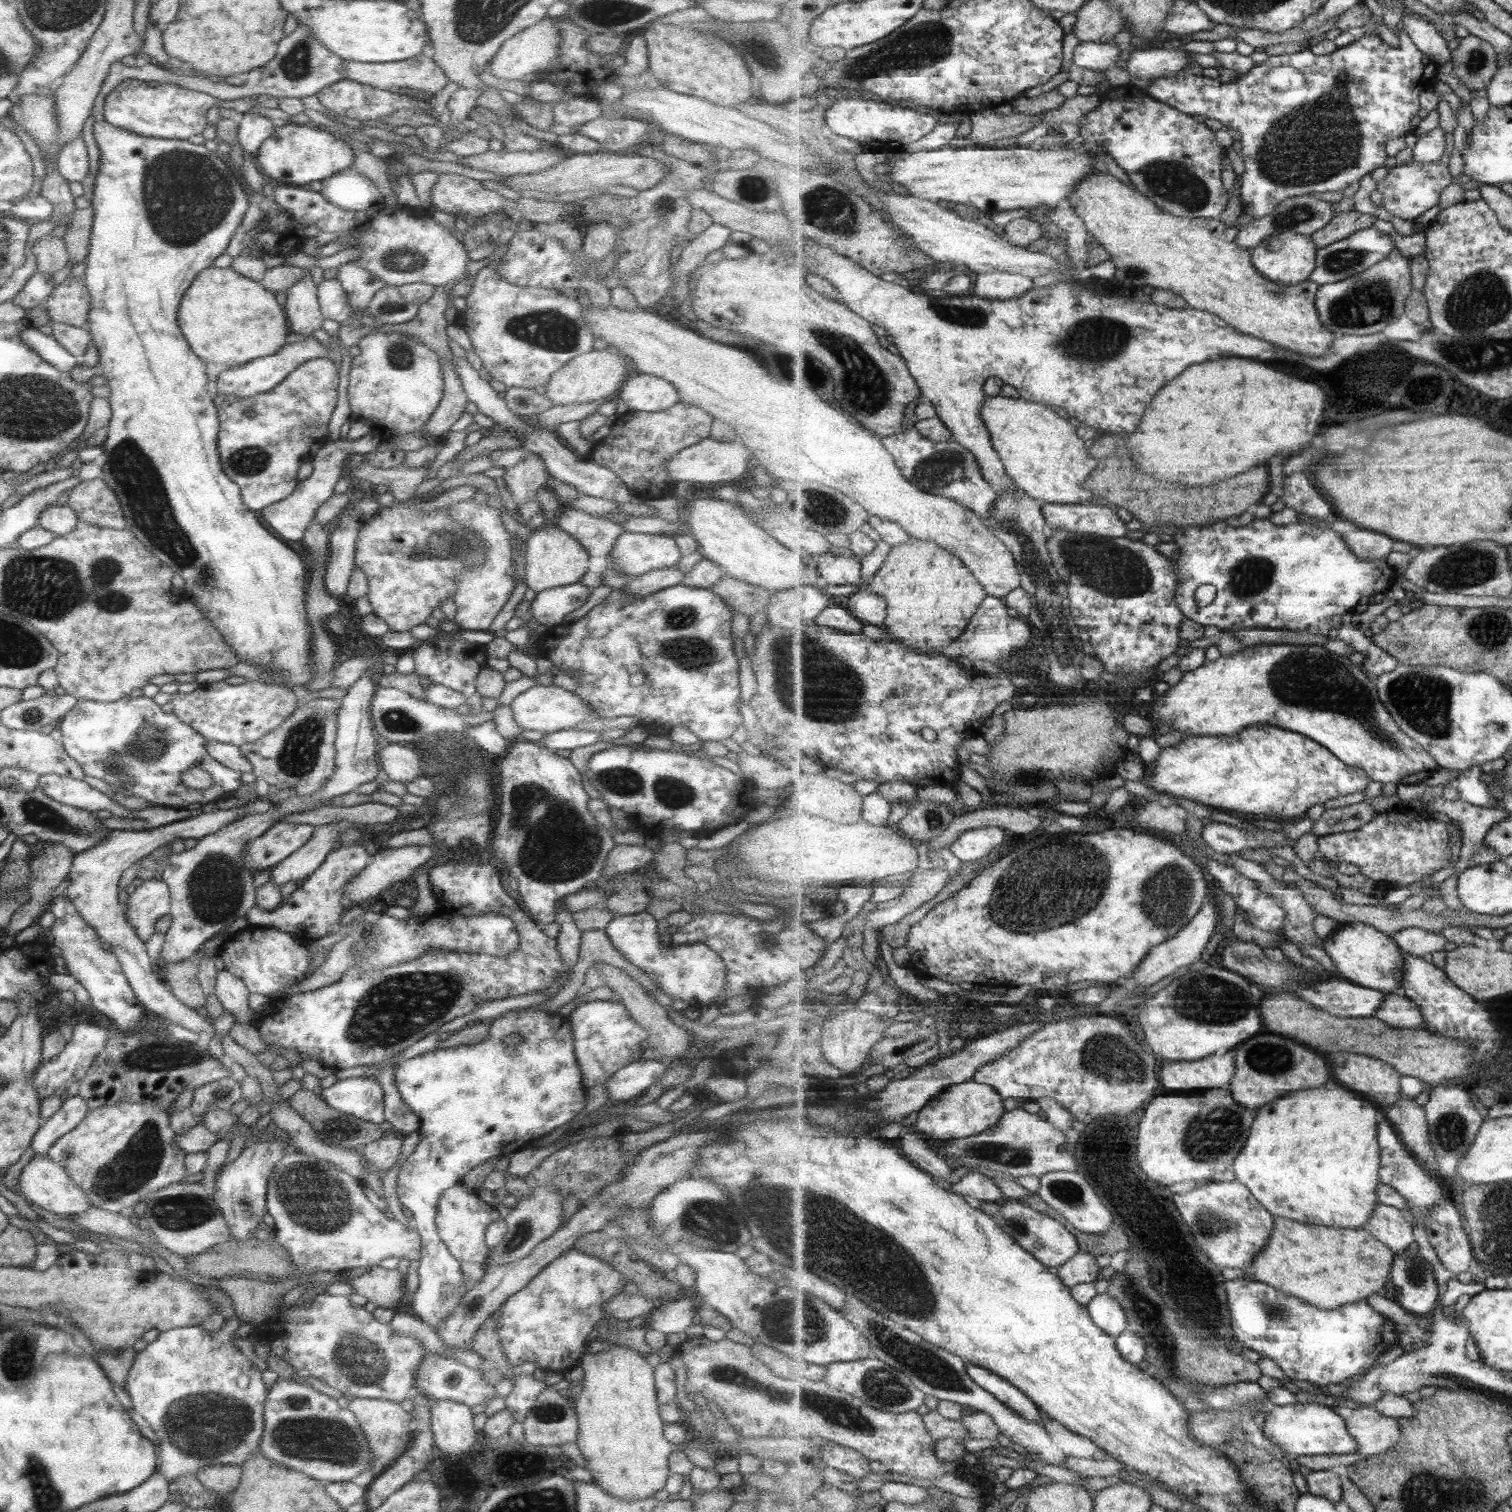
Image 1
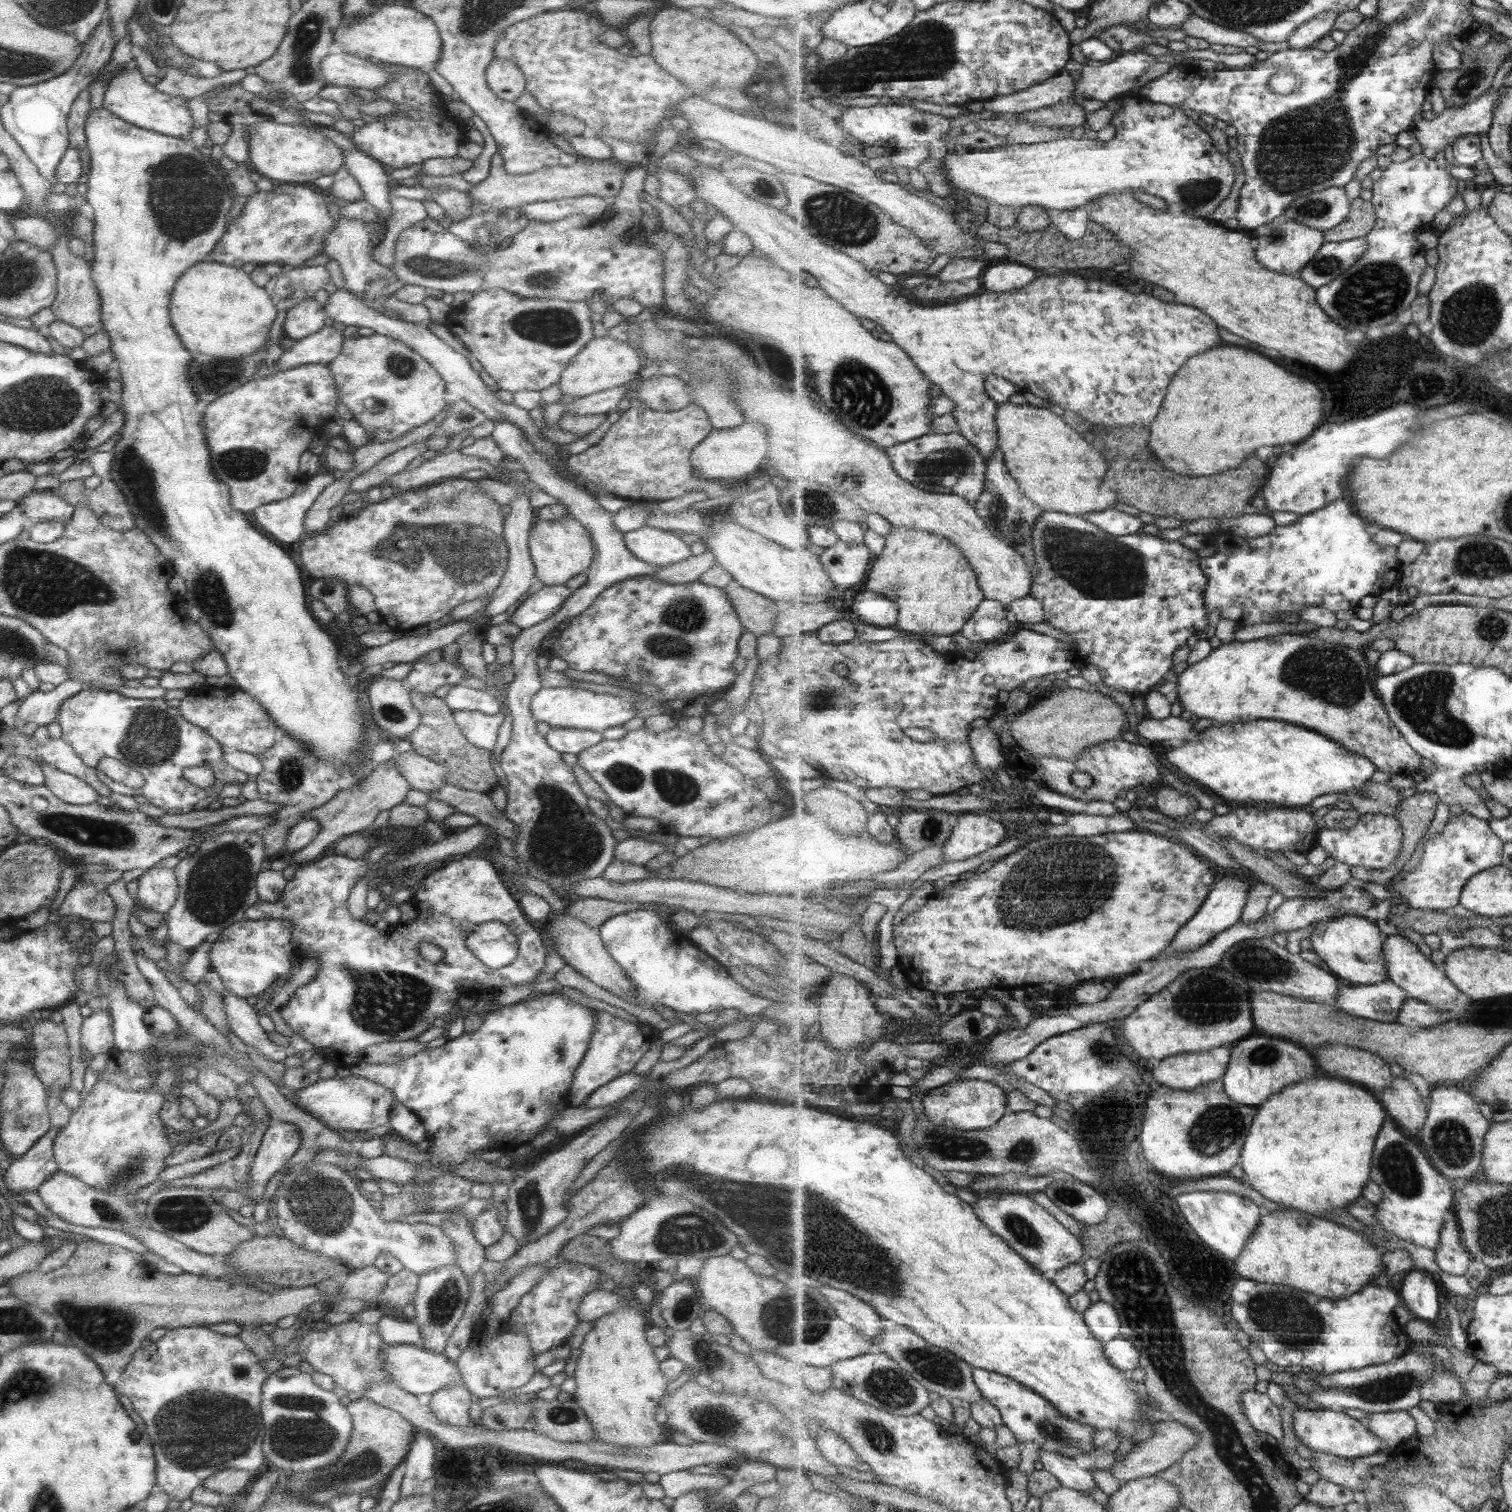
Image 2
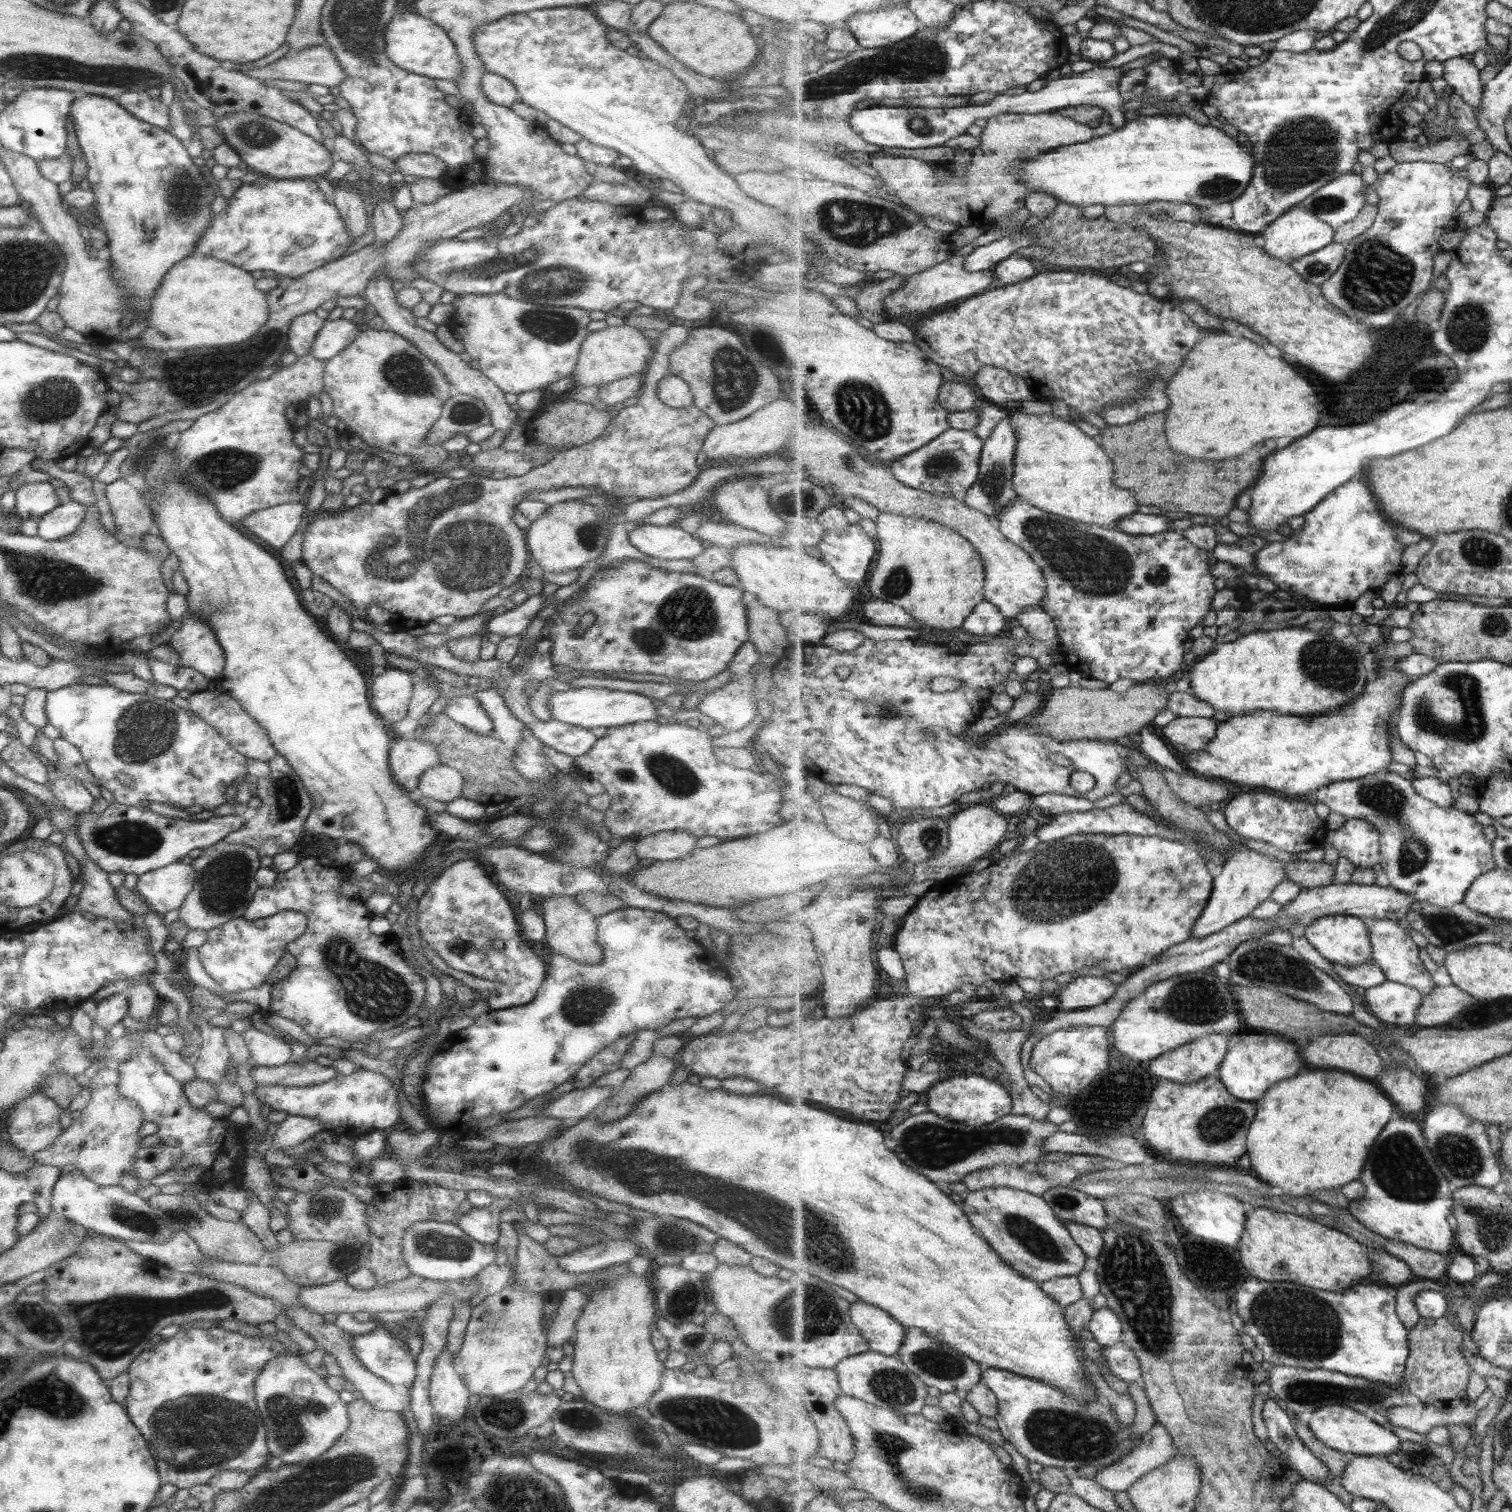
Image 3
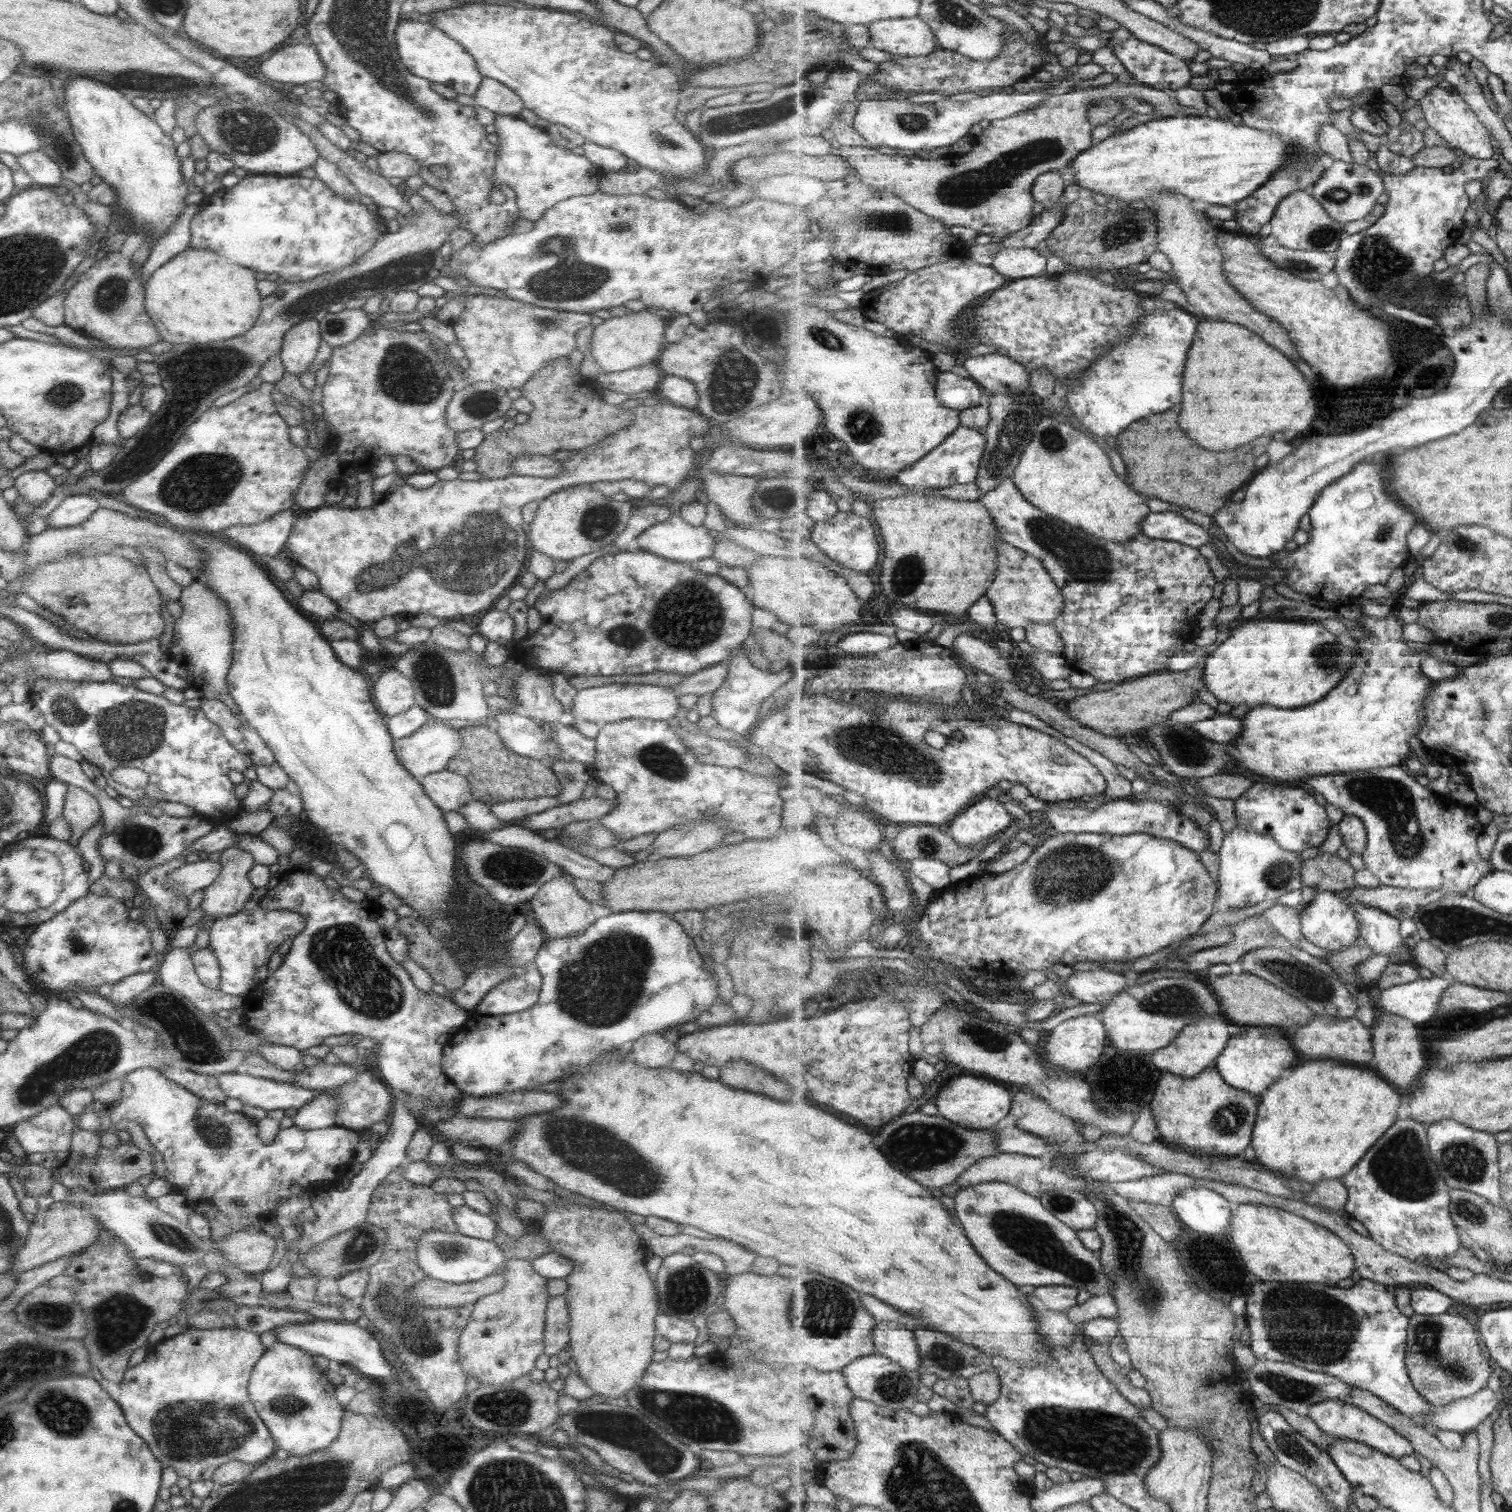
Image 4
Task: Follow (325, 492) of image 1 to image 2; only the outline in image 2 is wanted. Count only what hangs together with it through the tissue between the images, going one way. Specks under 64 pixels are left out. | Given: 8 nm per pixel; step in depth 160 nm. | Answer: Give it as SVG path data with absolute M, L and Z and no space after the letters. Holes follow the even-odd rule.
M331 471L318 472L311 478L306 478L306 482L298 487L287 499L275 501L274 503L262 504L251 511L252 522L259 526L260 530L267 534L268 538L272 538L274 542L283 542L289 544L299 541L304 537L304 528L302 522L307 509L315 502L315 499L321 495L321 491L325 486L334 482Z

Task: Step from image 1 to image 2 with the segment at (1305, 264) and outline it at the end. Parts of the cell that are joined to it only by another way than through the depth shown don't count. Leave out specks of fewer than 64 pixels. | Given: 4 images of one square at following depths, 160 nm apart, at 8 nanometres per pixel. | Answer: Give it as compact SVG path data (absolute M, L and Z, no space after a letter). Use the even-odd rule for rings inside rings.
M1285 220L1277 228L1271 229L1268 234L1258 237L1257 242L1258 261L1265 268L1273 272L1300 276L1303 268L1318 255L1323 243L1326 242L1326 235L1325 231L1311 228L1298 220Z

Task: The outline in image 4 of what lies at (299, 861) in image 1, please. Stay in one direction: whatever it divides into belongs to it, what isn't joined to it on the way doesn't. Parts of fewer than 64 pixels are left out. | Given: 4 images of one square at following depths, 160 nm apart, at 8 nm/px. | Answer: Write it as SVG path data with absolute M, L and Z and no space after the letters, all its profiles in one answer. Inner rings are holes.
M424 721L413 734L392 743L395 756L415 780L439 772L446 768L447 761L460 747L456 730Z

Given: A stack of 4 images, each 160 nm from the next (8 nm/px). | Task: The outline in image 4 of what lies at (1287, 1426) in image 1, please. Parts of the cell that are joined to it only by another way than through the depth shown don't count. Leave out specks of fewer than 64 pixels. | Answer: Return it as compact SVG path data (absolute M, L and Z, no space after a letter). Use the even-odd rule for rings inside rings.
M1333 1399L1319 1402L1311 1406L1308 1415L1319 1425L1319 1428L1322 1428L1333 1439L1359 1441L1378 1449L1380 1452L1386 1453L1387 1456L1399 1460L1403 1456L1413 1456L1416 1452L1411 1441L1407 1440L1405 1436L1402 1436L1394 1428L1391 1428L1391 1425L1385 1424L1378 1417L1373 1416L1369 1412L1365 1412L1365 1410L1355 1406L1351 1402Z

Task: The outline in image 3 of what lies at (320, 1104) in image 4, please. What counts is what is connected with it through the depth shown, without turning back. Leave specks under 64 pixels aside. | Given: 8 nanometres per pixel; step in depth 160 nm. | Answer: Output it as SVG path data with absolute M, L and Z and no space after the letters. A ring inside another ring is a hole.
M287 1115L277 1124L277 1128L271 1136L270 1148L279 1150L285 1146L297 1146L321 1130L321 1123L315 1118Z

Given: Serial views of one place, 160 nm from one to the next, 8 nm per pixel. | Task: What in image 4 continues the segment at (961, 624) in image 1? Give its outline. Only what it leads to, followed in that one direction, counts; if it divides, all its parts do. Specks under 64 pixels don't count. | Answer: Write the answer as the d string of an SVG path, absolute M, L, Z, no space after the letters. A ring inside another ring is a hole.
M910 491L897 497L871 500L872 512L884 541L884 559L878 584L882 592L899 604L932 612L952 621L966 619L968 611L986 596L998 571L998 542L1002 535L981 500L953 500L932 492Z

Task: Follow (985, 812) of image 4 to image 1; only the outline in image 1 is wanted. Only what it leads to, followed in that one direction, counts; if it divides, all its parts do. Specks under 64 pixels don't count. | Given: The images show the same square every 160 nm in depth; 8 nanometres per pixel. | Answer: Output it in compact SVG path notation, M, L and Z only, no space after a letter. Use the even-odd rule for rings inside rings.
M983 827L971 830L955 842L950 851L962 863L981 861L1005 842L1007 832L998 827Z

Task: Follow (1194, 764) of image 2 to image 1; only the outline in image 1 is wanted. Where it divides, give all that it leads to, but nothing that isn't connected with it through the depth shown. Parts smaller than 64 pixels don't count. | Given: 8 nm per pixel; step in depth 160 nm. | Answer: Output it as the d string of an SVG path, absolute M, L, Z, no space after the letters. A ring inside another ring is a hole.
M1255 724L1237 736L1186 736L1178 743L1160 751L1152 766L1152 775L1144 784L1154 792L1163 791L1179 798L1199 802L1212 810L1239 810L1243 814L1263 816L1266 820L1298 820L1311 806L1327 800L1363 792L1372 778L1363 768L1345 764L1319 741L1291 729L1273 724Z

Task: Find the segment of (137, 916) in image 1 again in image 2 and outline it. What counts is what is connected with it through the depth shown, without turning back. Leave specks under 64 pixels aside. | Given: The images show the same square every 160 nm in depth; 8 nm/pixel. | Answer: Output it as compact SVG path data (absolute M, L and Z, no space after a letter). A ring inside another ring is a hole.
M149 868L136 879L135 903L139 908L164 914L177 898L173 869Z

